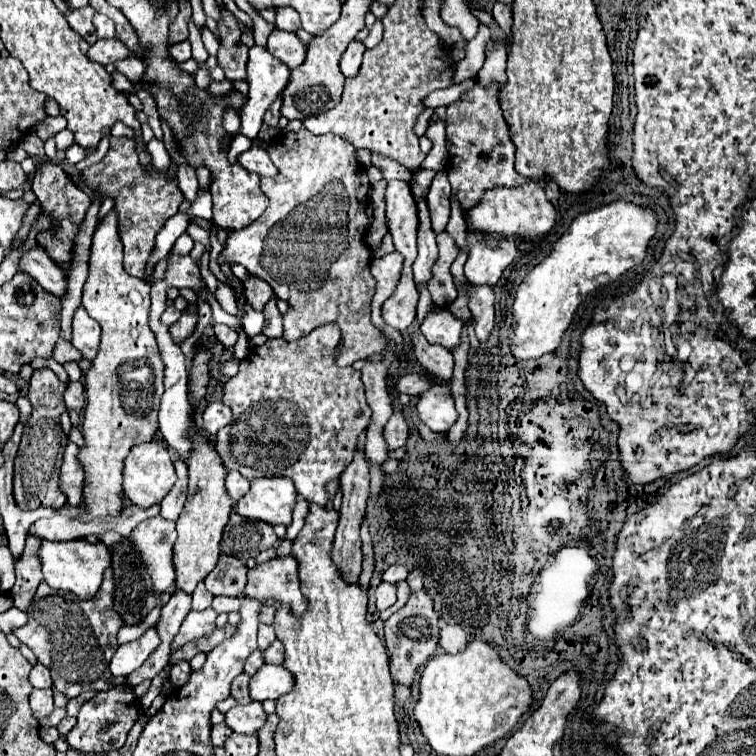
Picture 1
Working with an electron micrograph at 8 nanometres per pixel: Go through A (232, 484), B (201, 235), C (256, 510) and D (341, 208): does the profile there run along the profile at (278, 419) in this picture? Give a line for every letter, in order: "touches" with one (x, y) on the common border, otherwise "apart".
A: touches (240, 473)
B: apart
C: touches (280, 476)
D: touches (312, 331)

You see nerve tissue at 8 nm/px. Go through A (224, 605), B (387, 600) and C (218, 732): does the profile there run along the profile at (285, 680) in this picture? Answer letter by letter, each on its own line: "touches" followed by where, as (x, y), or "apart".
A: apart
B: apart
C: apart

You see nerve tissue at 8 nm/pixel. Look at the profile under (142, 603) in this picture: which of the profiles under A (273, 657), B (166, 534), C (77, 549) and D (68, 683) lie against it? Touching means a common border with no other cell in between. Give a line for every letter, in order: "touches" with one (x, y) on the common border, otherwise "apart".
A: apart
B: touches (146, 569)
C: touches (111, 556)
D: touches (113, 596)

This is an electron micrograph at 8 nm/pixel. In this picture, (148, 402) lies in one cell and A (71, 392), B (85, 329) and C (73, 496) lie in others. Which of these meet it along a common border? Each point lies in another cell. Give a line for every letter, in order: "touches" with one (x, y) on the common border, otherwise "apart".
A: touches (84, 396)
B: touches (99, 327)
C: touches (79, 464)

